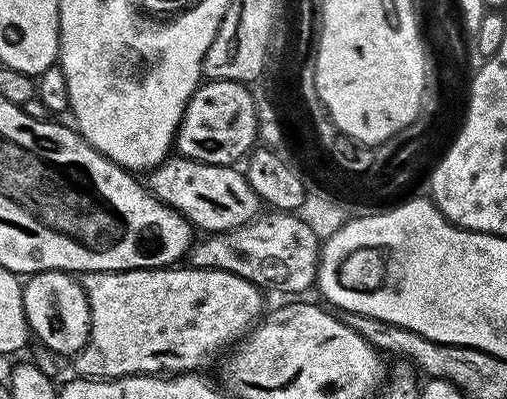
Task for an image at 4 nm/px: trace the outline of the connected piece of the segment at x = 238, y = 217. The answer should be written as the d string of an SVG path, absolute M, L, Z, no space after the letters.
M170 156L149 171L148 178L148 189L154 197L183 214L191 227L198 229L199 226L206 230L202 232L210 234L224 234L253 222L264 206L262 199L252 192L252 184L248 184L245 173L234 166L204 164L191 158Z

